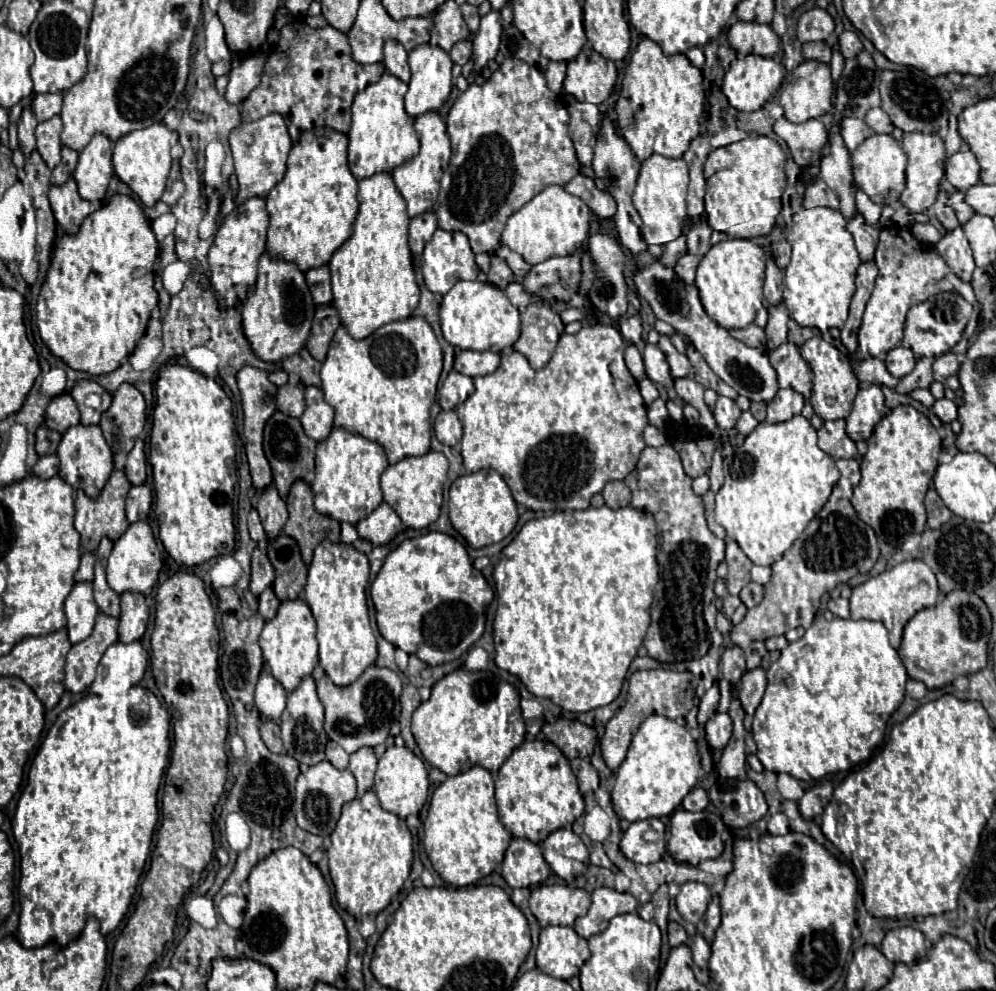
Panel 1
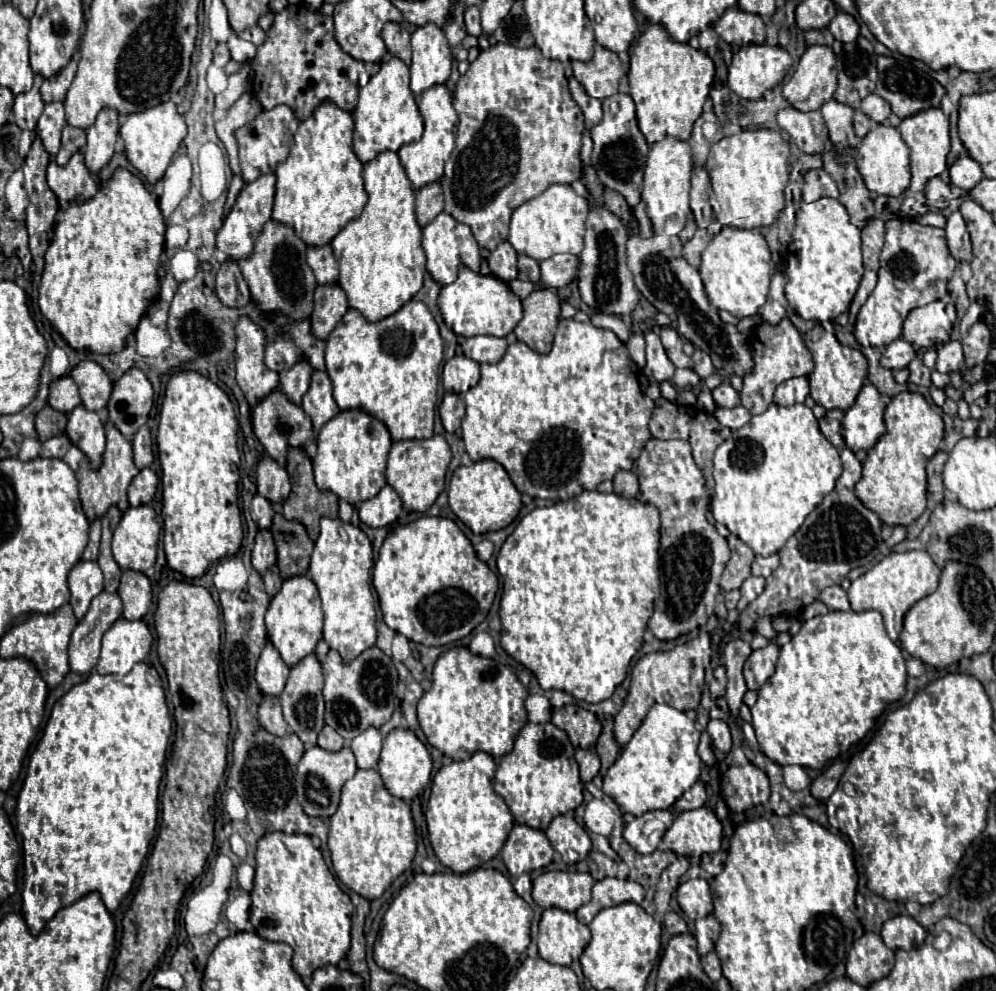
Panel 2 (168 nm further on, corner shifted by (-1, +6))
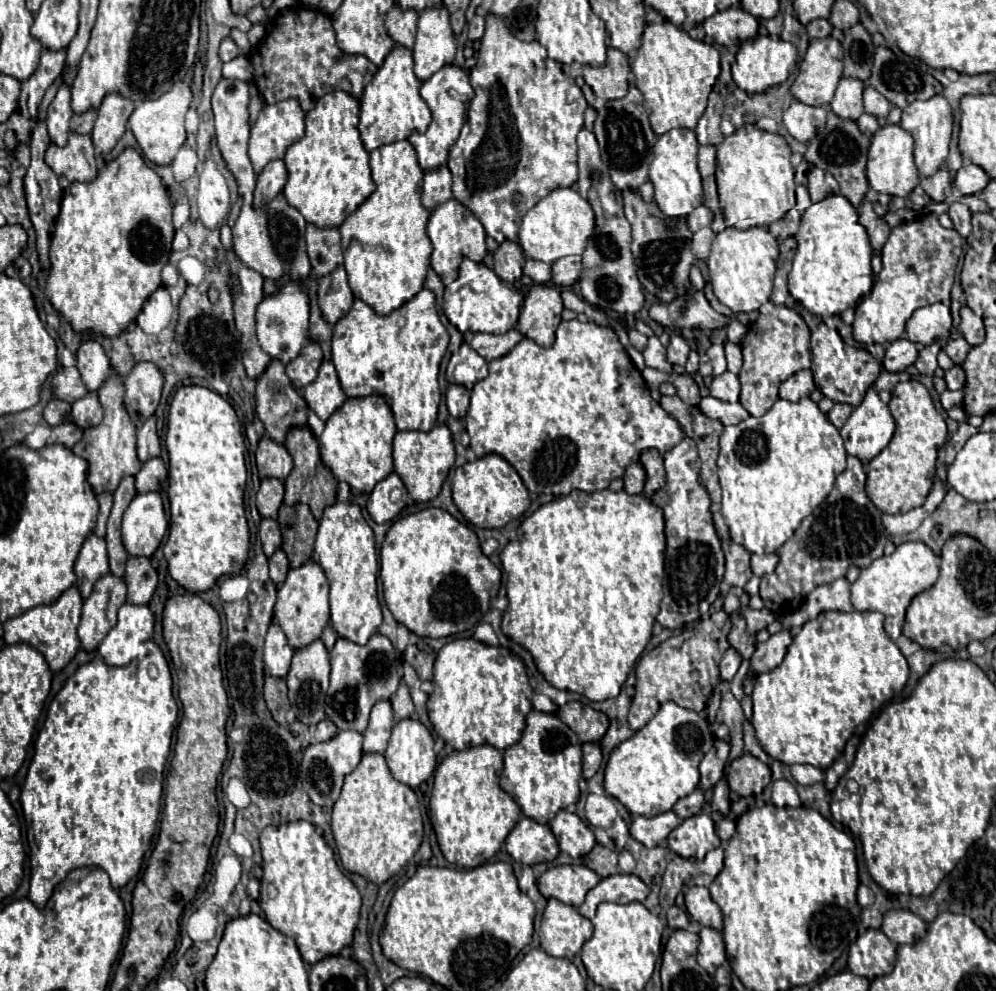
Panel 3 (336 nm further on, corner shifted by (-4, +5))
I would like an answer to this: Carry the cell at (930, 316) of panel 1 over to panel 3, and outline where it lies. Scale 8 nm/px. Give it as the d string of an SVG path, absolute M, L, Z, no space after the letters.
M934 303L928 307L920 307L912 313L906 323L906 335L912 343L932 345L938 339L946 339L950 335L950 327L950 307L944 303Z

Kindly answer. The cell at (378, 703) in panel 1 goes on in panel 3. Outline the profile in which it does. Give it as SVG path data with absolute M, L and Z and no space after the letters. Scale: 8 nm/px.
M376 633L364 647L356 643L348 643L346 639L338 639L334 649L330 651L330 689L326 695L326 717L342 731L358 731L364 733L368 727L370 709L378 701L390 701L400 685L400 663L394 655L392 643Z

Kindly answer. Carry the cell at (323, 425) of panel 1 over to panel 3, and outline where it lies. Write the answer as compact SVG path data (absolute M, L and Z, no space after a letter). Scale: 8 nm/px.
M330 361L320 365L316 381L304 389L304 399L322 421L326 421L334 411L344 405L346 395L338 383L336 369Z

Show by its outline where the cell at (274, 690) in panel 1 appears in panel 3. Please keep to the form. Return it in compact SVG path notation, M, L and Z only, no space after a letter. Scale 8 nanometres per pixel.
M274 621L268 629L266 643L264 643L264 669L266 669L266 673L270 677L284 679L288 675L292 655L294 655L294 649L288 647L286 635L278 627L278 623Z

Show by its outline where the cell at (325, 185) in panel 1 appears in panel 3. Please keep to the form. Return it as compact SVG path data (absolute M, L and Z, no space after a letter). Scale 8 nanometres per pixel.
M334 91L324 95L312 111L306 113L306 135L296 141L292 147L288 147L284 163L288 169L288 181L284 185L284 197L288 203L302 213L302 217L320 227L320 229L332 229L340 227L344 219L354 213L376 189L370 177L370 165L368 165L368 151L362 145L360 133L358 133L358 101L352 99L352 95L344 91Z

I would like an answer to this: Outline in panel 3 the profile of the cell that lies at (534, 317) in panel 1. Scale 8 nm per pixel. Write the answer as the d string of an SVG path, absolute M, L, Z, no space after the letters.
M532 285L520 309L516 329L540 347L550 347L554 343L554 331L560 323L560 313L562 297L558 287Z

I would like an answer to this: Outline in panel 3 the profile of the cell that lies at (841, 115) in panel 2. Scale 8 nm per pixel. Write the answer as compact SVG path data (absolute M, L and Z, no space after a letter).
M842 79L830 103L830 111L840 119L856 121L864 113L862 91L864 91L864 83L860 83L858 79Z

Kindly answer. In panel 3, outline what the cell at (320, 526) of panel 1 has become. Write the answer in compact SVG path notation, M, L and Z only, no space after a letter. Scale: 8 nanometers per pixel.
M294 427L288 431L286 437L286 449L294 459L294 469L288 475L288 479L284 481L286 485L286 495L284 495L284 503L286 505L296 505L296 503L306 503L312 511L312 515L320 521L322 519L322 511L330 505L336 503L336 491L338 491L338 481L334 479L334 475L322 465L320 461L320 453L318 453L318 441L312 435L312 431L308 427Z

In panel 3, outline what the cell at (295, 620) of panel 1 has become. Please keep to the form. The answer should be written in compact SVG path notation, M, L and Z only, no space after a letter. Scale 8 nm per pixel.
M308 561L304 567L290 569L284 585L278 589L278 599L274 605L274 619L282 627L288 645L292 649L302 649L316 639L320 639L322 629L330 621L330 609L328 609L328 581L324 577L324 571L318 563Z

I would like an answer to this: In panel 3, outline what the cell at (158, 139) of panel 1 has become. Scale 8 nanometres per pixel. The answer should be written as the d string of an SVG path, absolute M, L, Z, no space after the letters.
M180 81L174 83L174 87L164 93L160 99L150 99L144 103L138 103L134 113L130 115L130 131L134 133L140 149L144 151L144 157L154 165L170 165L178 149L186 141L186 129L184 129L184 115L190 107L192 91L188 83Z

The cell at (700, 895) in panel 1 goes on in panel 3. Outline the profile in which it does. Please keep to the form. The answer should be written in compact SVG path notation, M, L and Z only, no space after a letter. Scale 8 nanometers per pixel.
M690 887L684 895L686 909L694 921L698 921L704 927L716 927L722 929L722 911L712 901L710 891L706 887Z

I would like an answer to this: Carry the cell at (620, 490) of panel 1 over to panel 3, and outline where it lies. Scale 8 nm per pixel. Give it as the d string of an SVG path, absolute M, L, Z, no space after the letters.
M632 463L624 475L624 491L628 495L640 495L644 489L644 481L646 481L644 467L640 463Z

